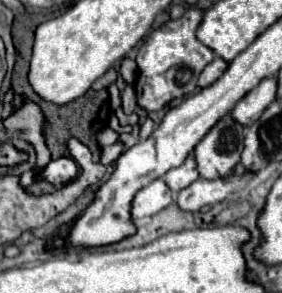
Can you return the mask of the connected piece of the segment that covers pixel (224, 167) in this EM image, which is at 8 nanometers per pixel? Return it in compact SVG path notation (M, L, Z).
M224 115L194 147L198 171L206 179L224 177L240 165L246 127Z

